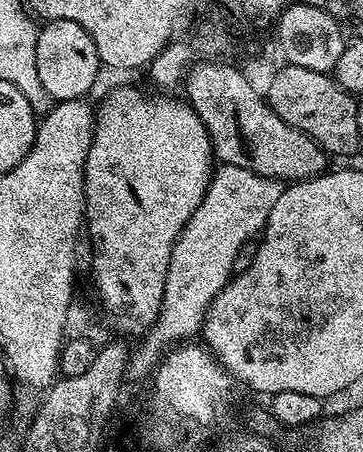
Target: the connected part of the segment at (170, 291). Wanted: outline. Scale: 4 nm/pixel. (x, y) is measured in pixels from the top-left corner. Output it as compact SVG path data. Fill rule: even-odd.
M219 164L213 170L200 207L196 207L172 247L162 310L144 337L150 367L157 366L164 354L179 343L189 342L201 334L210 304L230 282L232 263L236 263L240 247L249 244L253 236L265 228L268 215L284 189L283 182L257 175L244 167Z

